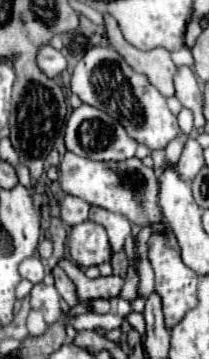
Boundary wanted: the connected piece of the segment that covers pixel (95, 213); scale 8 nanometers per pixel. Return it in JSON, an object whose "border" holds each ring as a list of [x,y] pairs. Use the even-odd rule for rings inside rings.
{"border":[[[90,207],[90,219],[106,229],[110,245],[112,245],[114,251],[120,251],[124,247],[124,239],[132,231],[130,221],[124,215],[112,213],[112,211],[106,211],[106,209],[100,209],[100,207]]]}

